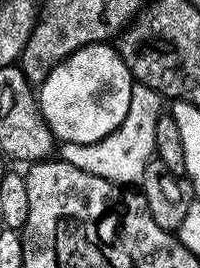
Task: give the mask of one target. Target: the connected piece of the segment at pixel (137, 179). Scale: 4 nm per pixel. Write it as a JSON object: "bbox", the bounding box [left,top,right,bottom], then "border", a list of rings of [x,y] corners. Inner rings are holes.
{"bbox":[61,83,165,187],"border":[[[136,83],[133,87],[133,103],[129,103],[129,115],[125,115],[125,123],[113,131],[101,143],[92,145],[64,144],[61,149],[62,160],[73,167],[81,167],[89,175],[97,175],[97,179],[112,181],[115,185],[135,187],[142,182],[145,171],[151,166],[156,156],[158,121],[165,115],[165,99],[157,91]]]}

